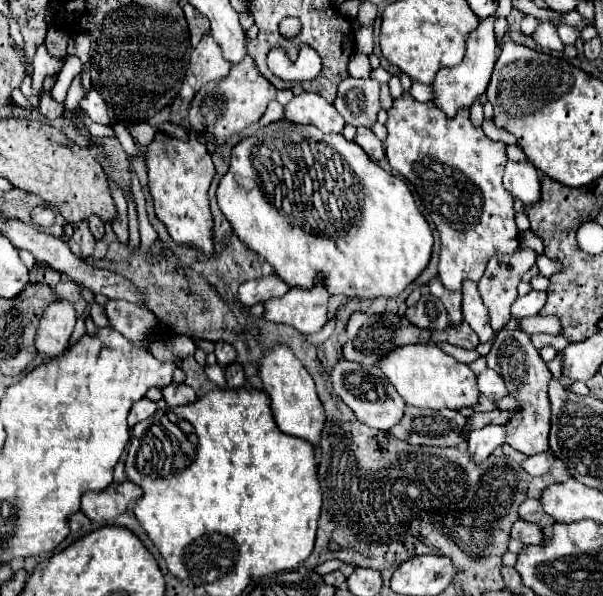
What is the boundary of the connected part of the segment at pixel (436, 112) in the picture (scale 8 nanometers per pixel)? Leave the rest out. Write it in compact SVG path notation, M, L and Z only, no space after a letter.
M405 92L401 98L393 100L393 106L387 110L387 140L385 154L395 172L399 172L419 196L423 214L435 224L441 238L441 256L439 256L439 278L445 288L461 290L463 280L479 280L487 260L495 254L511 254L519 246L519 230L515 226L513 196L503 186L503 170L507 164L507 144L493 142L483 134L483 128L473 126L469 108L457 112L455 118L447 120L441 108L435 108L431 102L417 102Z

